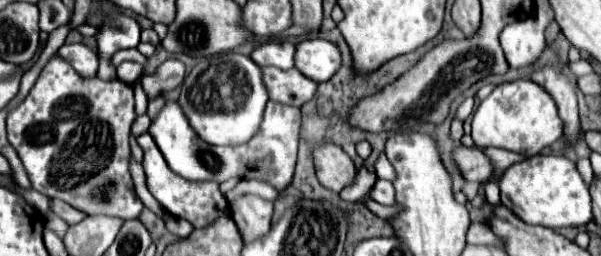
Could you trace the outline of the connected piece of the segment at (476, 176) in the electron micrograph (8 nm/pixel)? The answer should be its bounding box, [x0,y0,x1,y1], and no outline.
[454,147,494,183]

